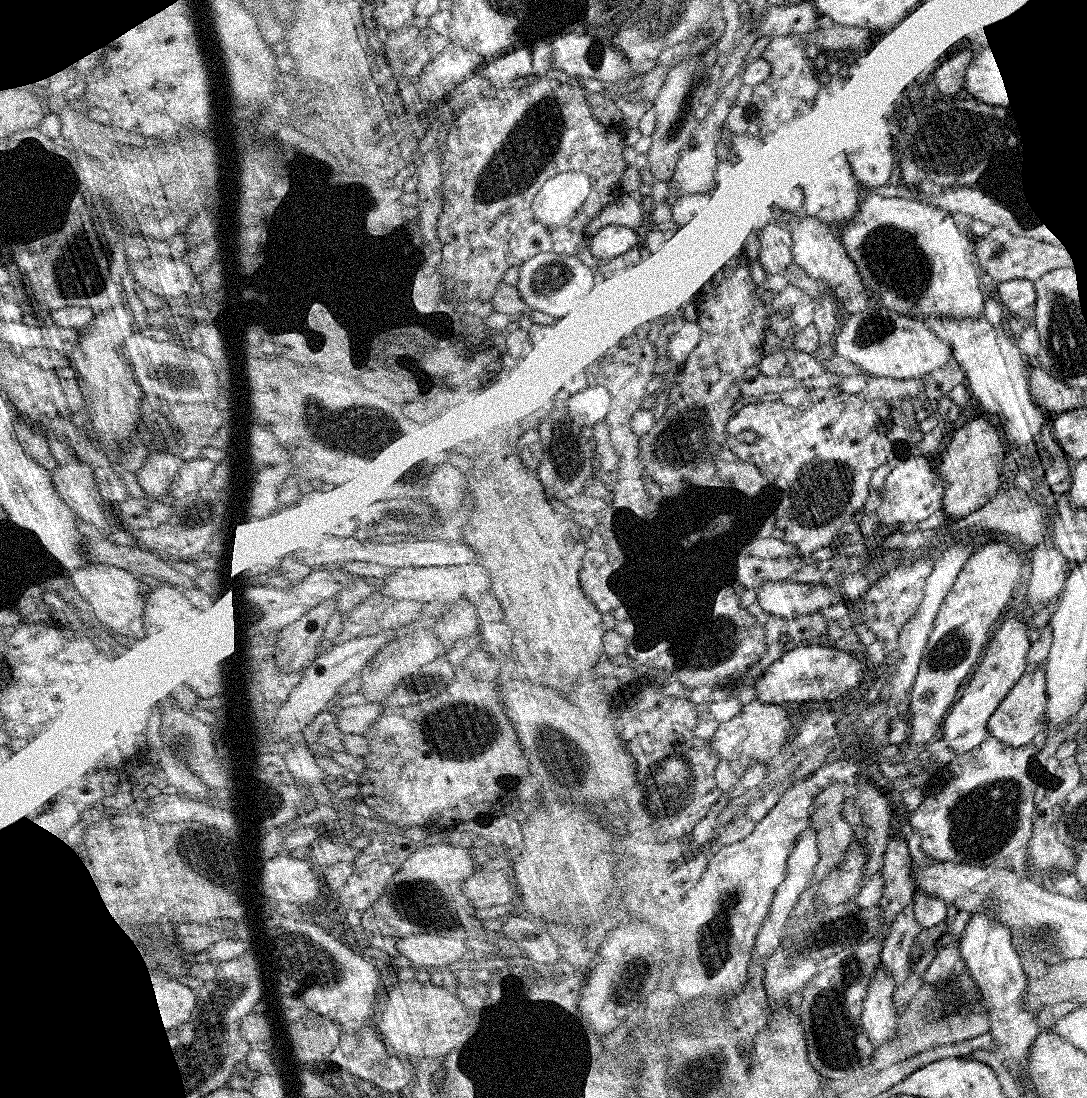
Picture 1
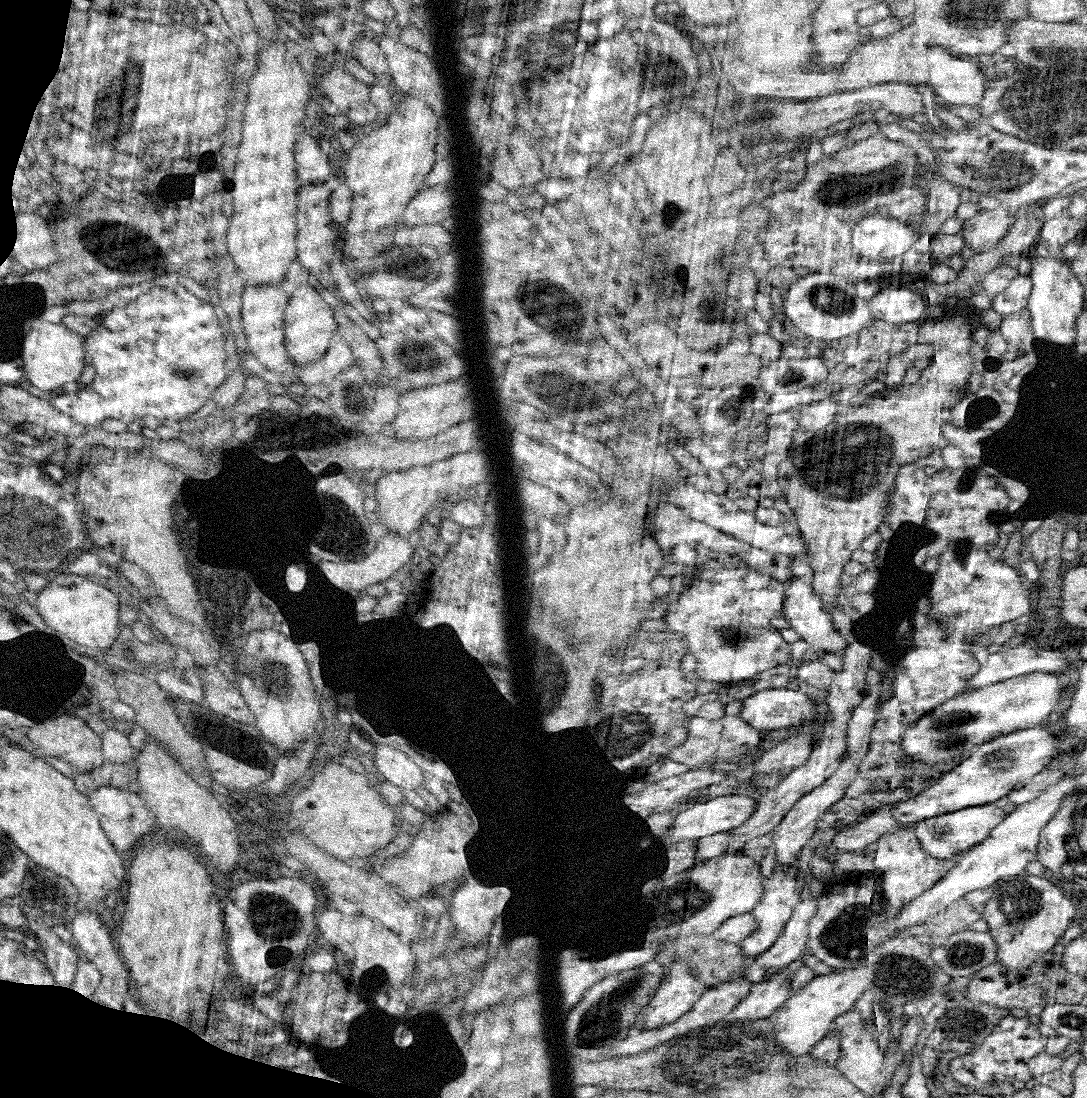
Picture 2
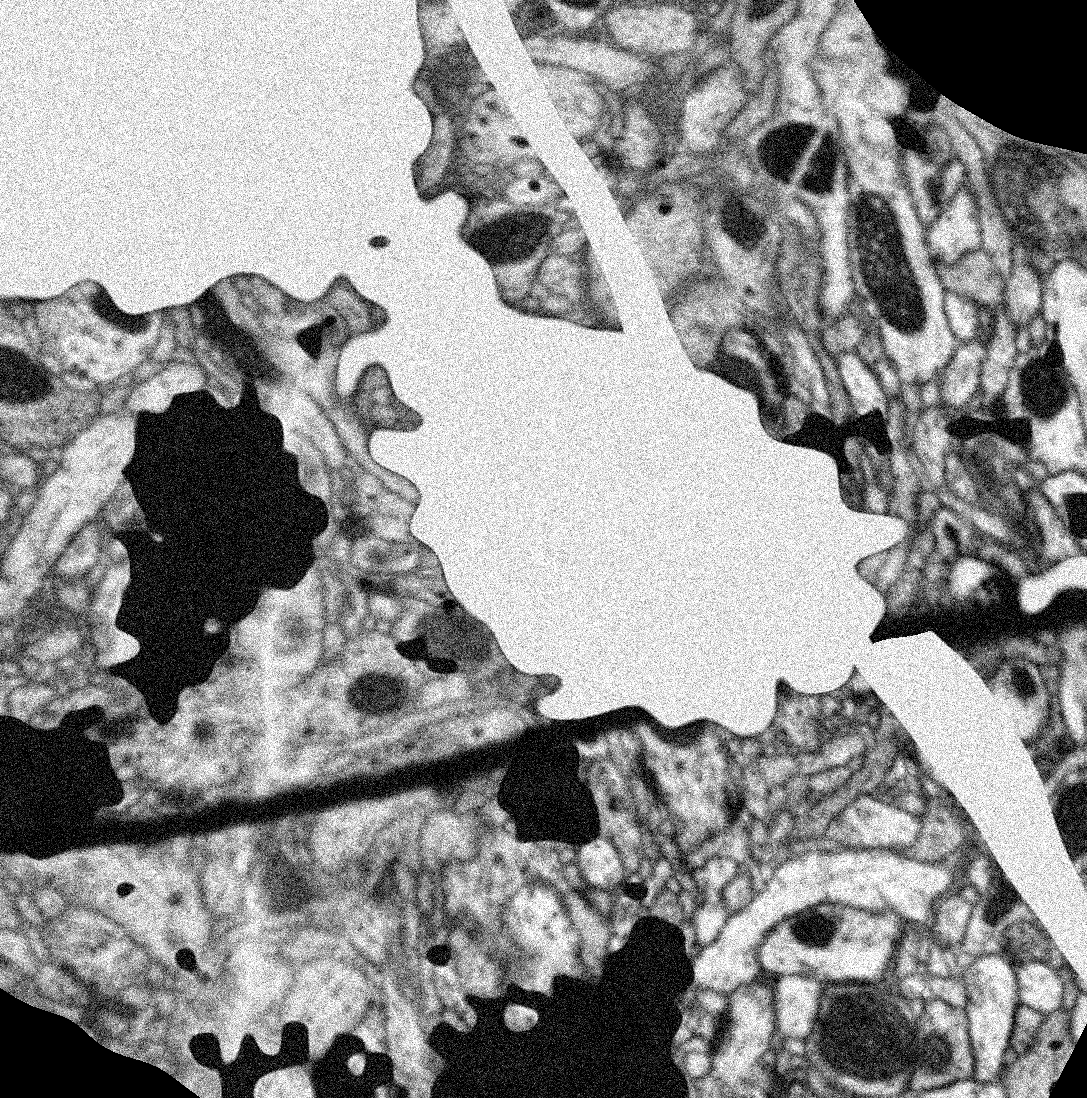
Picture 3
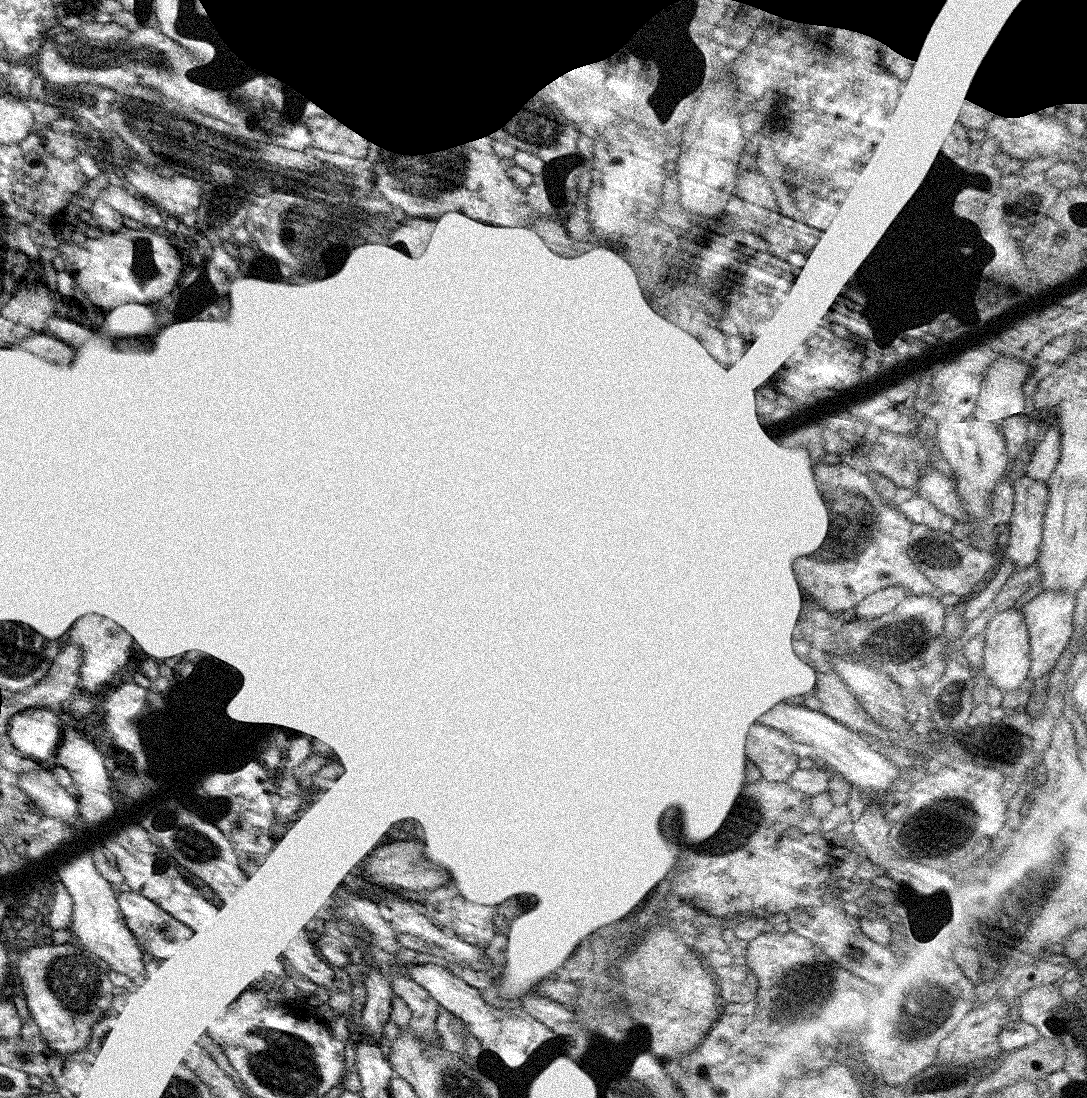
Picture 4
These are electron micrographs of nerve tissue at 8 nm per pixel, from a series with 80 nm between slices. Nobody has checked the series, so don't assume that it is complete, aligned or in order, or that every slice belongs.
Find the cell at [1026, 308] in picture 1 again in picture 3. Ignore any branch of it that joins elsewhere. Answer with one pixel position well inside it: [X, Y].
[951, 922]

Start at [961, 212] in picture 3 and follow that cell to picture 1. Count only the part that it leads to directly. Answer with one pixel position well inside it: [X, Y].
[880, 1021]

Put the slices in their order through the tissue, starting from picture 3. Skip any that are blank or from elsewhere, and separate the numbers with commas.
3, 2, 4, 1

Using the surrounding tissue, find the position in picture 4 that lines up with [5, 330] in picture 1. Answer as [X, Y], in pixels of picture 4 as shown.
[1081, 312]

